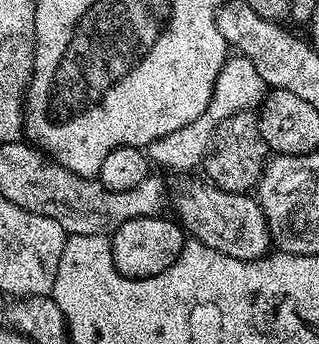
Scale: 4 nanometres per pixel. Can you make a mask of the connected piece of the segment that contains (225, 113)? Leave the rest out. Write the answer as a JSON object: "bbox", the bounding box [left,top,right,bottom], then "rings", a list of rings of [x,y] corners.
{"bbox":[146,54,266,168],"rings":[[[239,54],[229,55],[224,61],[222,70],[214,82],[214,90],[204,113],[194,122],[158,138],[147,145],[146,155],[153,165],[162,164],[170,168],[192,168],[203,161],[206,150],[210,146],[210,138],[218,126],[226,118],[239,112],[259,109],[264,103],[266,85],[264,79],[254,70],[254,62]]]}

